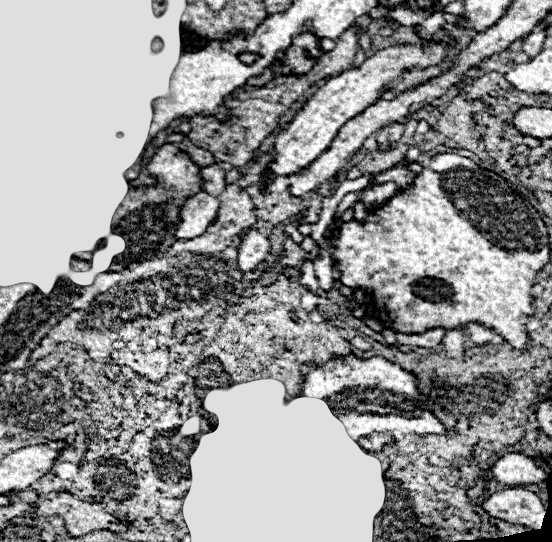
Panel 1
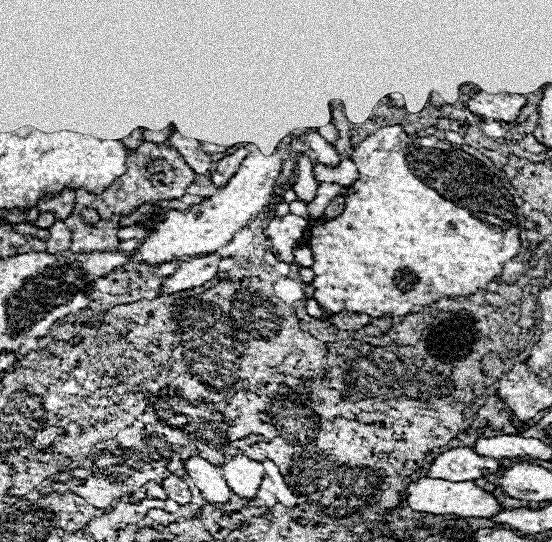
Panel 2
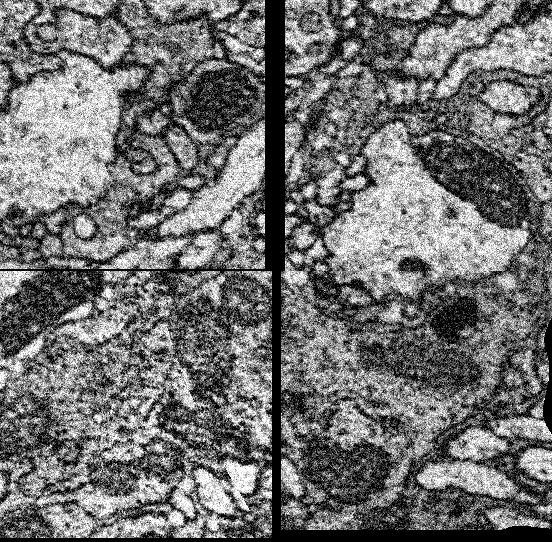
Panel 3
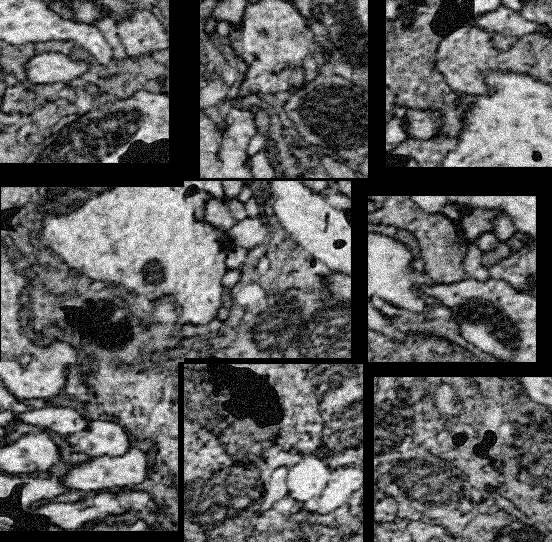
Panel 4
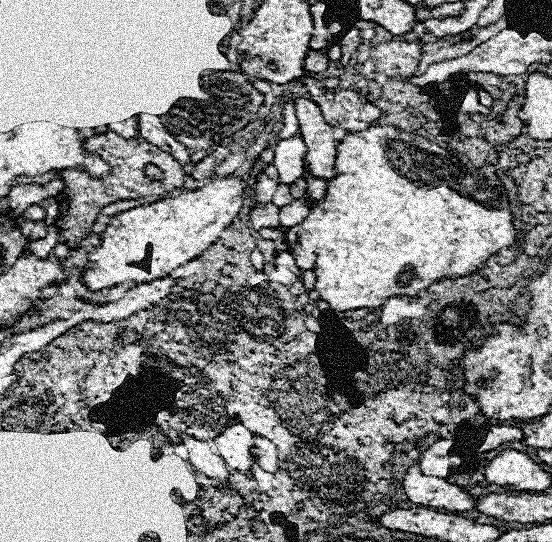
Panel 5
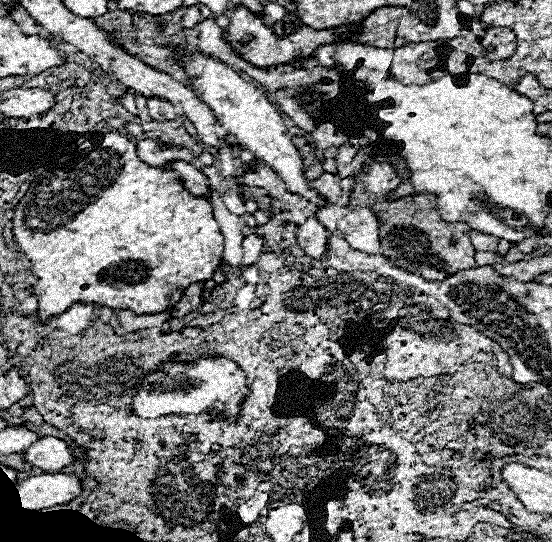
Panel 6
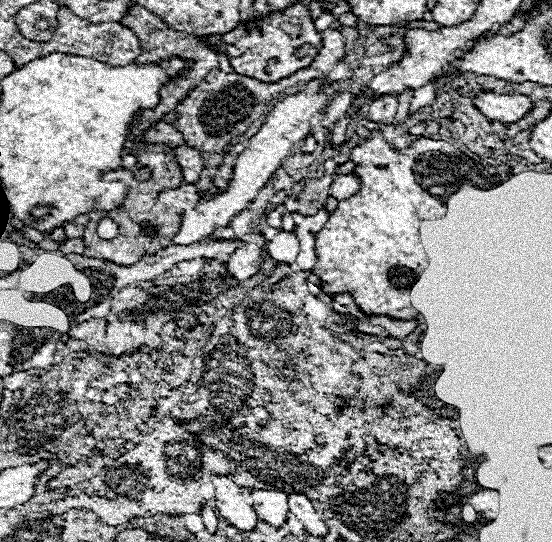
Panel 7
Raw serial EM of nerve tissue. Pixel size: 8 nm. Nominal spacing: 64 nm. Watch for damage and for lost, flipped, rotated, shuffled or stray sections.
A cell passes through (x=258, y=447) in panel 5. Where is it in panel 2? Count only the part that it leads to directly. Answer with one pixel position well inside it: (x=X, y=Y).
(x=274, y=481)

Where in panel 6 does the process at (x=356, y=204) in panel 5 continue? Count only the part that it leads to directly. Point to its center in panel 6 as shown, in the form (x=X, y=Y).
(x=101, y=228)

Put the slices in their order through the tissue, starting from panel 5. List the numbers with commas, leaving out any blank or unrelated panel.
5, 4, 2, 3, 7, 6, 1

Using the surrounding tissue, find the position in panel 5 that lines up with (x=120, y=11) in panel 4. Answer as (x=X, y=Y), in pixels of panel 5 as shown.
(x=410, y=47)

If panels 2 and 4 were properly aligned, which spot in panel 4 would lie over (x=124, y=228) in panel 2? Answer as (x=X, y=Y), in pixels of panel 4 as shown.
(x=408, y=256)

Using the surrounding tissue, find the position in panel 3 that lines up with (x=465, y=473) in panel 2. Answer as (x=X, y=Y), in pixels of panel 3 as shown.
(x=466, y=451)

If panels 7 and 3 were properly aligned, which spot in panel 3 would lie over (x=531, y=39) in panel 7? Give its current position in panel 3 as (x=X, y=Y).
(x=548, y=35)

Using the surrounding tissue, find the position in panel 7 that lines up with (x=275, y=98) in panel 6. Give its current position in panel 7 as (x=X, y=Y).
(x=267, y=107)

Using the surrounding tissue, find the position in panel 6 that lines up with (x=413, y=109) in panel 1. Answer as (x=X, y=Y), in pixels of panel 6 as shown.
(x=142, y=94)

